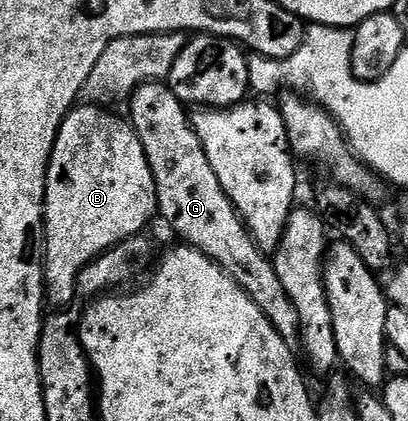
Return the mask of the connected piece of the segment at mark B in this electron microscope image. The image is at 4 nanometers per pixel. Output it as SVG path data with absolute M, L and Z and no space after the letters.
M77 105L66 115L54 144L52 159L48 165L48 179L46 180L46 196L44 197L44 281L46 283L46 302L49 307L68 306L76 298L76 281L81 281L84 269L95 258L99 258L113 246L120 242L125 242L128 238L137 237L140 230L153 217L157 217L156 209L156 181L154 172L150 172L150 164L146 160L146 152L142 148L142 140L138 140L136 129L131 121L119 118L116 114L111 114L111 109L101 106Z

